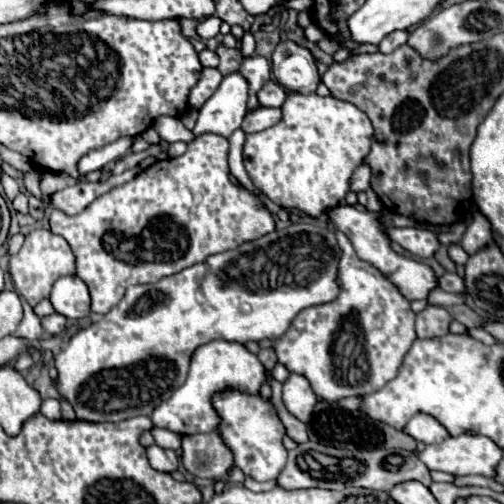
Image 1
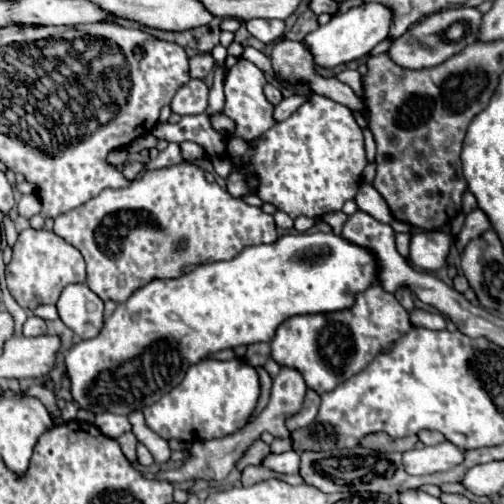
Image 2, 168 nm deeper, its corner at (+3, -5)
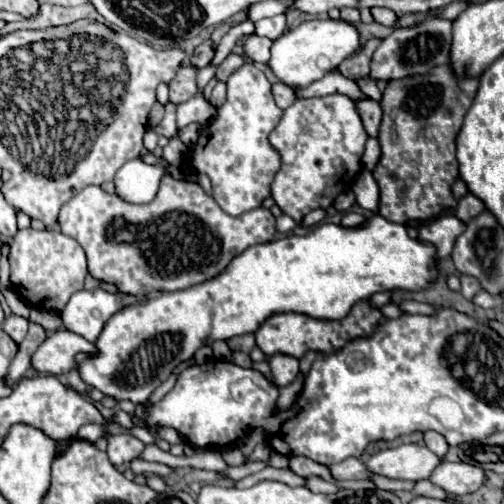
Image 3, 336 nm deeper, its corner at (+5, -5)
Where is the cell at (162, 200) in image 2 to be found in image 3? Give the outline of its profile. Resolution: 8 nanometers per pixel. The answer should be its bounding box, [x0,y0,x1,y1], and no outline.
[58,175,276,295]

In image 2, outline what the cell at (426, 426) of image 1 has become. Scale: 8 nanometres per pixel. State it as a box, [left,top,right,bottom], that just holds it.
[418,431,446,445]

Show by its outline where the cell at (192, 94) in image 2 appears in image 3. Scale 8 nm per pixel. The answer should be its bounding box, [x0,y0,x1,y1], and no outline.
[154,103,178,137]

